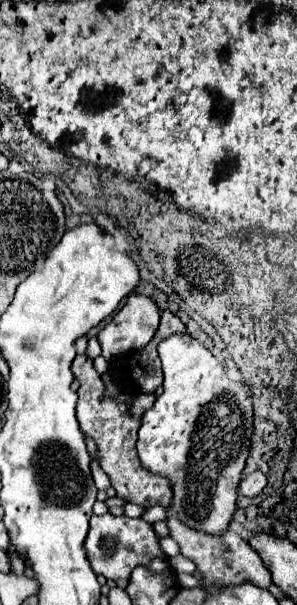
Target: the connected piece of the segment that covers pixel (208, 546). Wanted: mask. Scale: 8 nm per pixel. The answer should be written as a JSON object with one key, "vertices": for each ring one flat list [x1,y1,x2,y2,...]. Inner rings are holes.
{"vertices":[[167,514,165,522,167,522,167,528,169,528,169,536,179,544,181,556,195,562,197,570,203,574,207,584,221,584,221,586,227,584,227,586,231,586,231,584,251,582,259,588,267,588,271,584,271,574,265,568,259,554,243,538,239,538,231,530,225,532,223,536,209,536,205,532,197,532,197,530,187,528,173,514]]}

